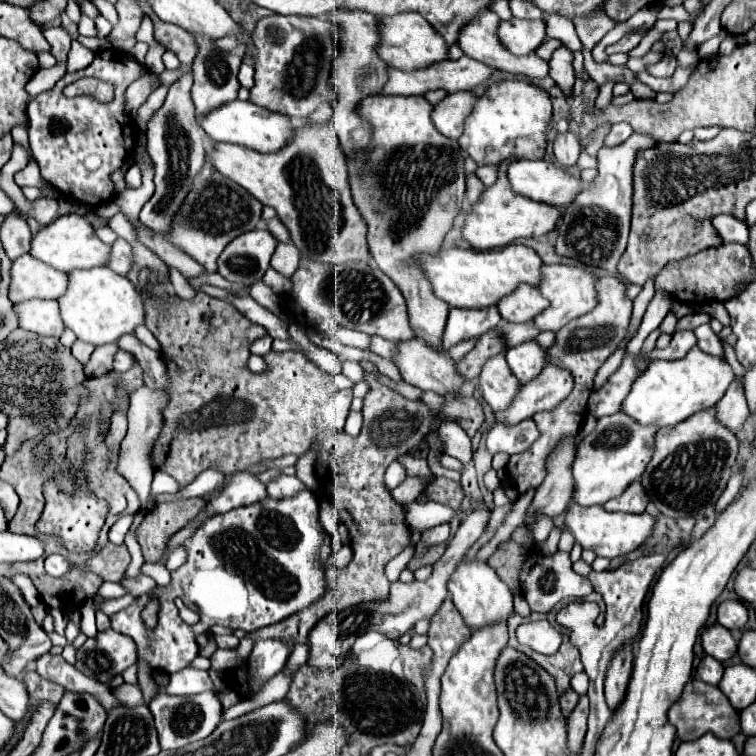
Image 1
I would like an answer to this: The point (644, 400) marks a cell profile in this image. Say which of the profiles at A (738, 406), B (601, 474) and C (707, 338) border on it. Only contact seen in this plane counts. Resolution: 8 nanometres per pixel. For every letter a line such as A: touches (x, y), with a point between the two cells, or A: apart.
A: touches (725, 392)
B: touches (637, 420)
C: touches (708, 353)

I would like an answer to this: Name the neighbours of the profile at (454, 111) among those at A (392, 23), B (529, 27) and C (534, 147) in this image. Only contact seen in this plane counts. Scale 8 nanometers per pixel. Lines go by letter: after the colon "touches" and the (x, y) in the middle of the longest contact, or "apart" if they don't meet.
A: apart
B: apart
C: touches (467, 116)

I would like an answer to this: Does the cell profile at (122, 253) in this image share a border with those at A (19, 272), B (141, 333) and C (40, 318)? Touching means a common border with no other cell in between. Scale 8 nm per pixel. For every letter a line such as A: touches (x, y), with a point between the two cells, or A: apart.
A: apart
B: apart
C: apart

